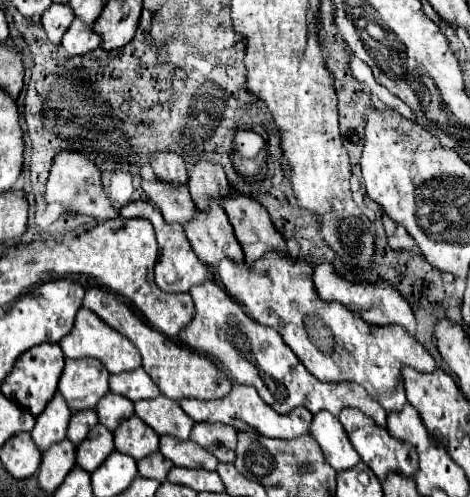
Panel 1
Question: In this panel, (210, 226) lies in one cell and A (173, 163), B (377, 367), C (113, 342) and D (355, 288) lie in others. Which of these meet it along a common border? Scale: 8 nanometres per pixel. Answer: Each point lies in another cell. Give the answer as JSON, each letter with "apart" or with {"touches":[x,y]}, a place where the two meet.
{"A":"apart","B":{"touches":[228,257]},"C":"apart","D":"apart"}

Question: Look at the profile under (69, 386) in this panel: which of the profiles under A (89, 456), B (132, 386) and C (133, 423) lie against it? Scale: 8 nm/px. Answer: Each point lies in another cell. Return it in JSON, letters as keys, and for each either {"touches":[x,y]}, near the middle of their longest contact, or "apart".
{"A":"apart","B":{"touches":[107,382]},"C":"apart"}

